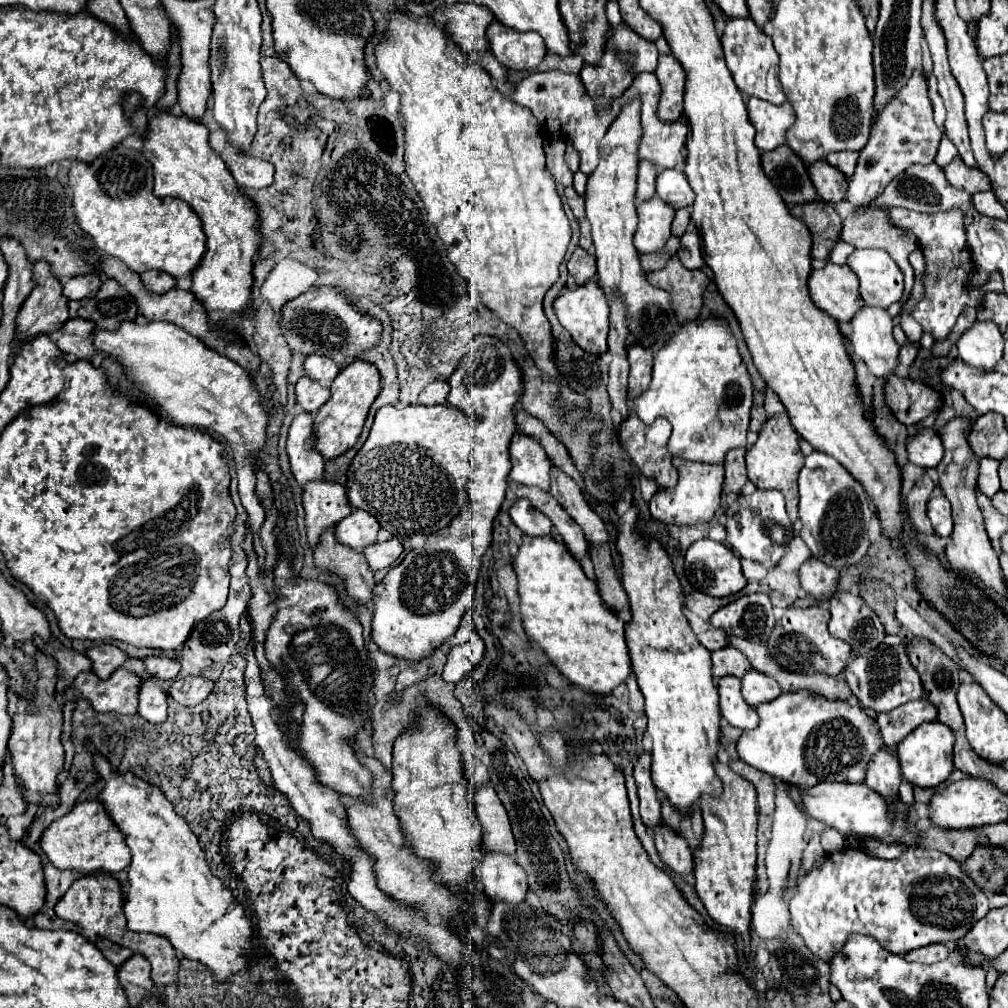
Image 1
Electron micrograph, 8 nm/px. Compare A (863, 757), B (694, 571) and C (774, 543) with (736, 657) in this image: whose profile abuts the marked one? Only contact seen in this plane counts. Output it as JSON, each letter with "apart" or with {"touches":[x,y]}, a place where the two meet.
{"A":{"touches":[730,675]},"B":"apart","C":"apart"}

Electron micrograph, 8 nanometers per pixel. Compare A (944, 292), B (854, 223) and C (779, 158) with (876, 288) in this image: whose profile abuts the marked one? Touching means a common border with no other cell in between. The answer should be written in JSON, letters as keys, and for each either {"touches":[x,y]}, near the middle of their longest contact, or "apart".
{"A":"apart","B":{"touches":[894,261]},"C":"apart"}

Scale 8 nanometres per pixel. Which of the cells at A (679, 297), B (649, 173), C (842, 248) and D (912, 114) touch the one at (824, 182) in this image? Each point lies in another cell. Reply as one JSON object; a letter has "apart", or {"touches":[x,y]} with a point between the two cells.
{"A":"apart","B":"apart","C":"apart","D":{"touches":[845,189]}}

